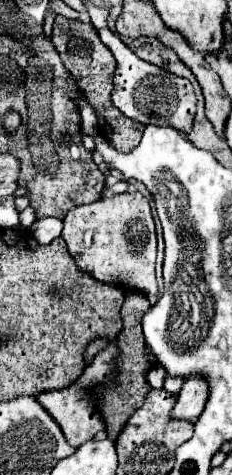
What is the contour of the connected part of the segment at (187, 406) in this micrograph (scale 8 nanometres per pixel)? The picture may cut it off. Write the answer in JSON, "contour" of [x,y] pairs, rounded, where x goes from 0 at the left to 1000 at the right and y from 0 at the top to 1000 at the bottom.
{"contour":[[[819,789],[784,811],[784,823],[767,827],[741,878],[845,886],[879,865],[888,844],[897,844],[897,802],[879,802],[879,794],[862,789]]]}

